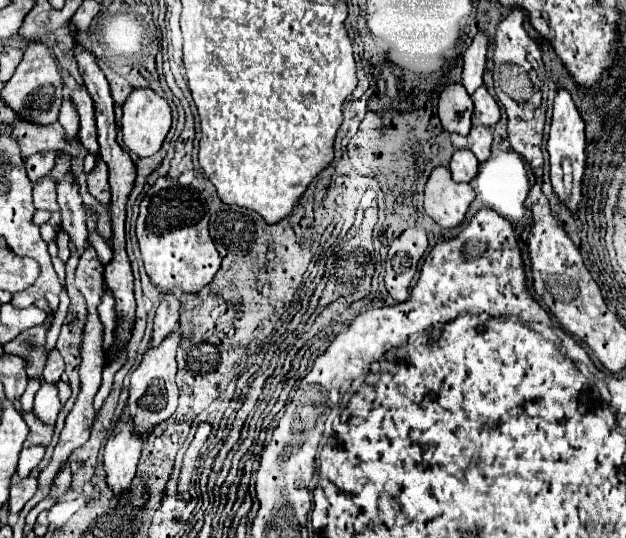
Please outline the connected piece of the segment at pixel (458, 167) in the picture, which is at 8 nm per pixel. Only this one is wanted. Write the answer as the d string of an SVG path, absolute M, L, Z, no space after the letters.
M455 150L451 164L449 164L449 170L451 170L455 182L471 182L477 176L477 166L479 166L479 162L473 152Z

